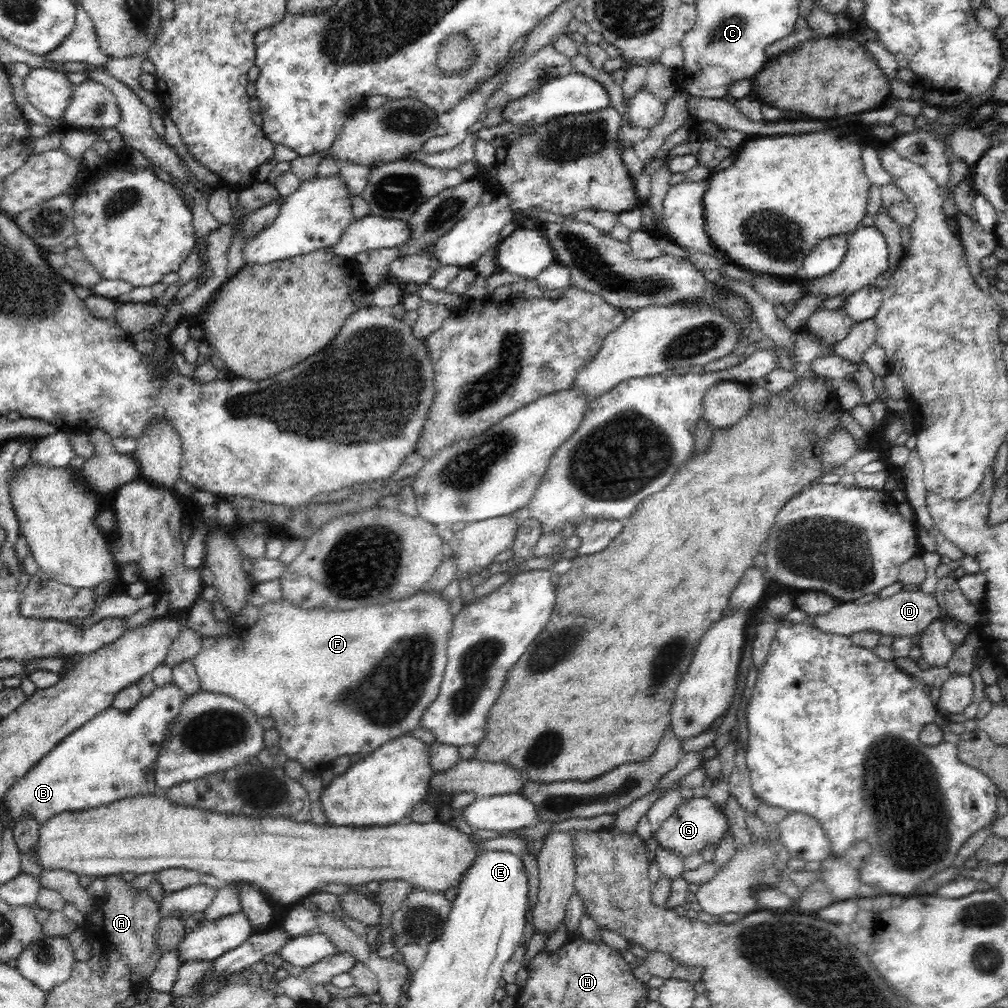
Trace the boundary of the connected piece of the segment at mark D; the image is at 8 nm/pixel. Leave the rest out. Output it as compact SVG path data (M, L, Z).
M900 590L890 598L876 598L869 604L854 604L853 601L840 602L839 605L823 615L808 619L811 626L819 628L822 632L830 634L843 634L849 636L856 632L878 632L892 637L911 637L921 633L932 620L940 616L941 607L937 602L935 593Z

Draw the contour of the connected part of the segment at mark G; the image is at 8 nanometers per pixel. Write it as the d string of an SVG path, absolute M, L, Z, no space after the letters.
M693 796L678 804L674 814L661 825L657 833L657 841L660 844L659 847L686 858L695 853L702 853L709 843L716 847L729 830L731 827L727 815L710 800L710 797Z

